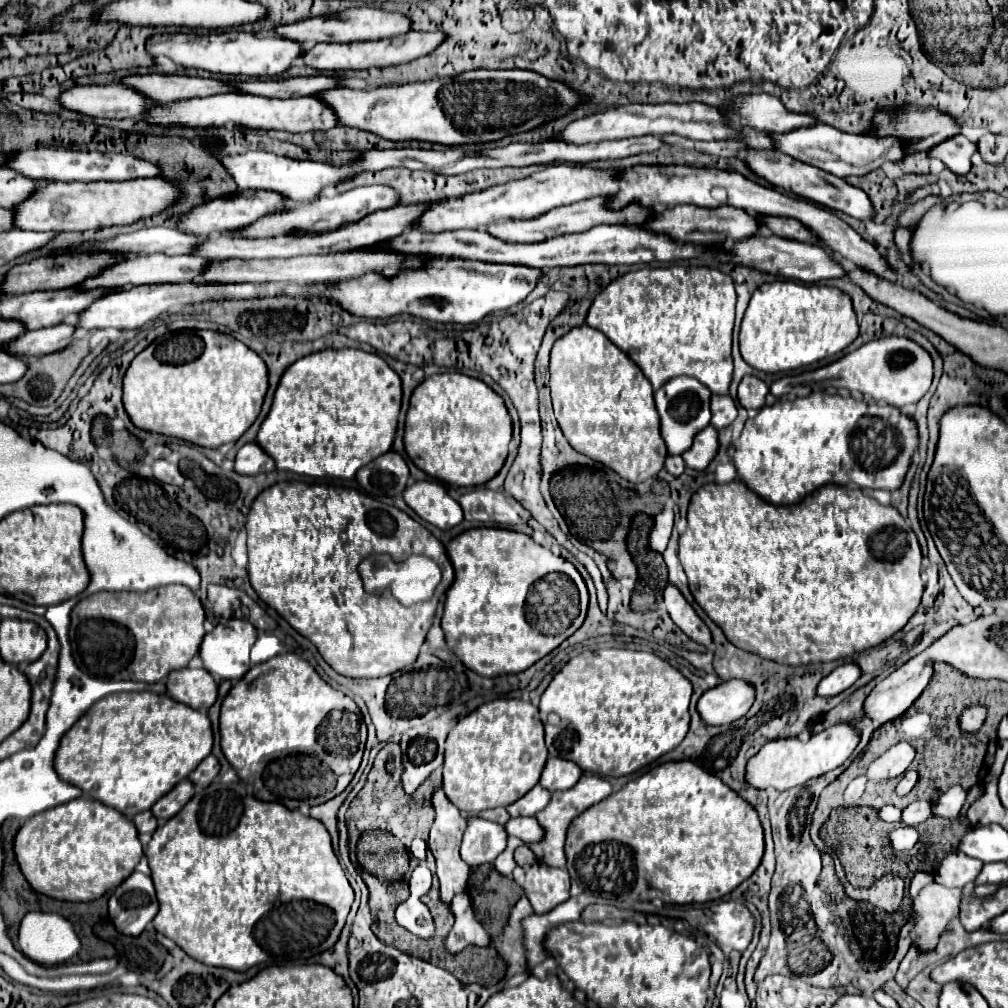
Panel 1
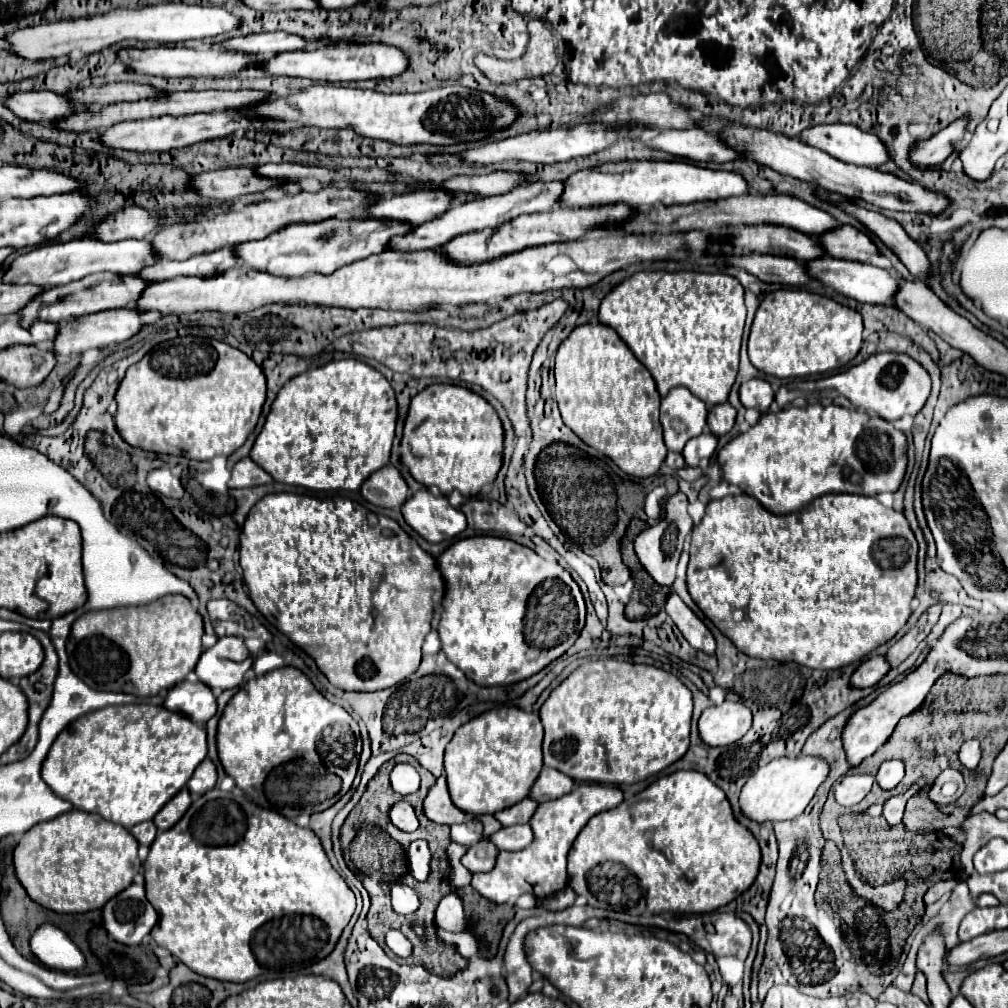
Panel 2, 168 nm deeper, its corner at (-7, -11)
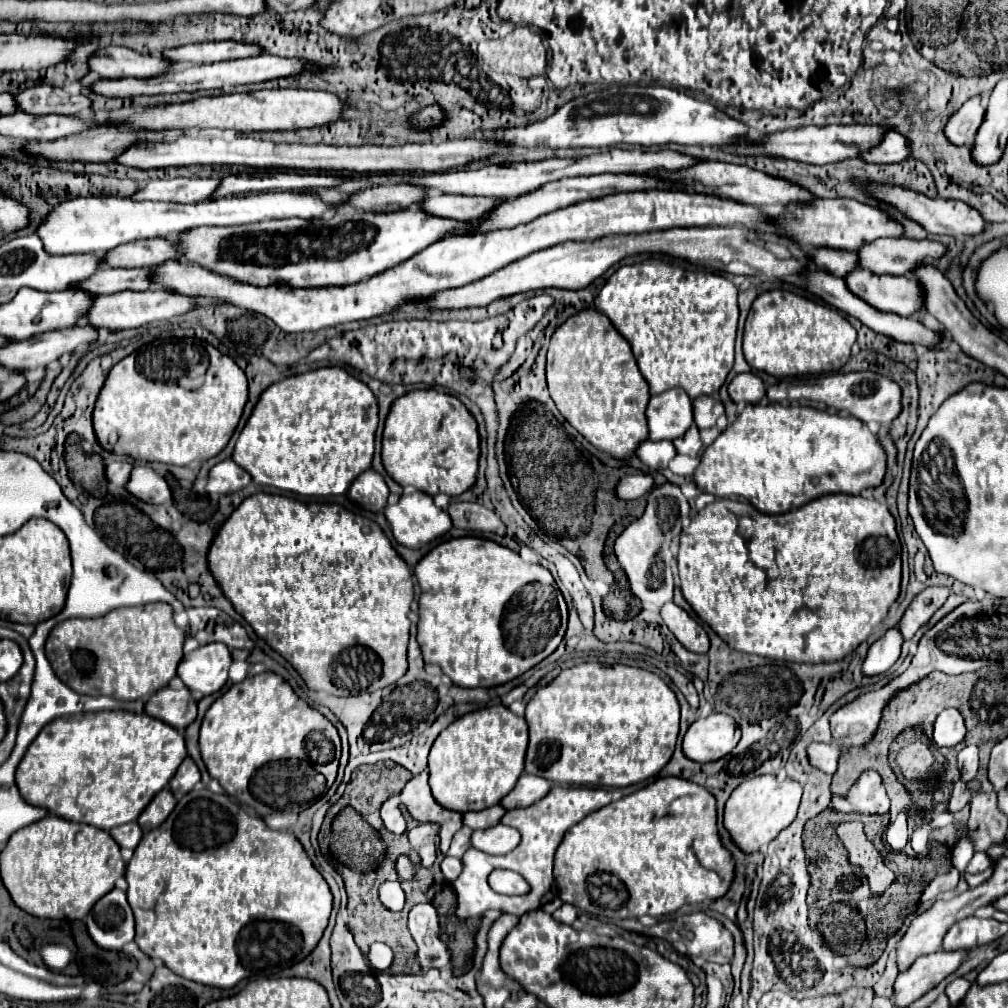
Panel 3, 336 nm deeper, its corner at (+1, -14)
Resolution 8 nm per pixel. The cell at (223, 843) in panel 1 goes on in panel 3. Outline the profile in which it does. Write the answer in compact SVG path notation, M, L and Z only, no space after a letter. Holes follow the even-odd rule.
M195 787L191 793L187 793L183 799L179 799L177 807L167 817L167 821L143 837L143 843L139 843L133 859L127 865L125 879L129 883L127 901L135 913L135 929L137 929L135 943L139 945L139 949L143 953L147 953L149 957L161 959L171 971L175 971L177 975L183 975L185 979L195 979L197 983L211 985L211 987L223 987L223 989L233 987L241 979L249 979L249 977L257 979L257 977L277 975L279 971L303 961L315 949L319 939L323 937L323 931L327 929L327 923L329 923L329 917L333 911L333 895L331 895L327 881L313 867L301 841L293 833L271 829L261 817L249 815L235 801L231 801L227 795L223 795L223 793L215 795L205 787L199 787L199 789Z

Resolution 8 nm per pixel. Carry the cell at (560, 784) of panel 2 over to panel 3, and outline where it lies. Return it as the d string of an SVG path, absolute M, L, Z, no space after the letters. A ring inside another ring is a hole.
M523 773L515 785L515 789L501 801L503 805L507 805L509 809L515 807L529 807L531 803L535 803L537 799L543 799L543 795L547 795L551 791L551 783L543 777L537 775L529 775Z

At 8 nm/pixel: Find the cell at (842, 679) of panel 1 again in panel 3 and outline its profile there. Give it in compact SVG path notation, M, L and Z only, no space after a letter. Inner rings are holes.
M897 627L889 629L881 639L877 639L869 647L869 653L863 661L863 669L861 669L863 675L865 677L875 677L875 675L887 673L889 667L899 659L901 643L903 643L903 637L899 635Z

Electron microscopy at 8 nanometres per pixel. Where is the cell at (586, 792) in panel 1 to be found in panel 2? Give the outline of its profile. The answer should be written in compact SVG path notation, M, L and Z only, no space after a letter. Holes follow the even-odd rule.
M577 784L569 794L541 802L535 810L535 816L531 816L531 830L535 834L533 842L519 850L519 852L499 852L499 860L495 862L495 868L491 872L473 874L471 886L487 900L495 904L511 904L521 894L525 894L525 882L531 886L531 892L535 898L547 898L555 892L561 892L567 886L567 852L577 838L579 830L599 812L611 810L617 804L621 804L623 794L619 786L607 786L607 784Z

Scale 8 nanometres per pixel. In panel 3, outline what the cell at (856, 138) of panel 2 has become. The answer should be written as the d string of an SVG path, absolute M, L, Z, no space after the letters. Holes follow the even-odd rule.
M887 131L877 147L859 153L859 159L865 163L899 163L909 157L909 143L903 135Z

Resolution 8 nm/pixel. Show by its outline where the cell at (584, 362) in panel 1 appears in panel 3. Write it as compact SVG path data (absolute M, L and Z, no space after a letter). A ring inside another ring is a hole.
M587 309L581 311L581 315L573 315L571 319L567 319L567 323L557 327L547 351L547 385L559 413L599 451L609 453L619 461L627 461L649 437L649 425L645 415L645 409L651 399L649 385L639 373L629 343L611 325L611 321L603 317L603 313Z

